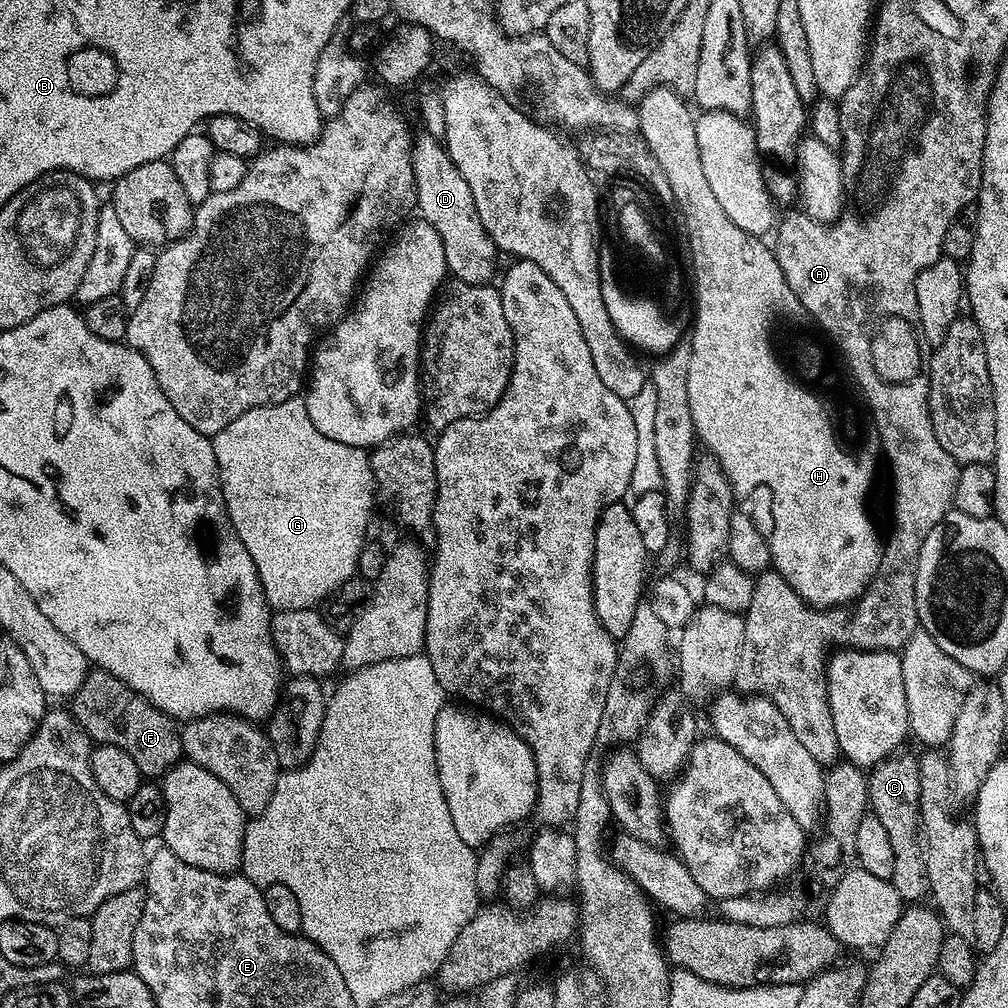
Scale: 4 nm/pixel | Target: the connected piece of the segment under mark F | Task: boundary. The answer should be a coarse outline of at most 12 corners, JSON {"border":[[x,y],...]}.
{"border":[[89,671],[71,697],[89,741],[130,754],[141,777],[181,763],[177,721]]}

